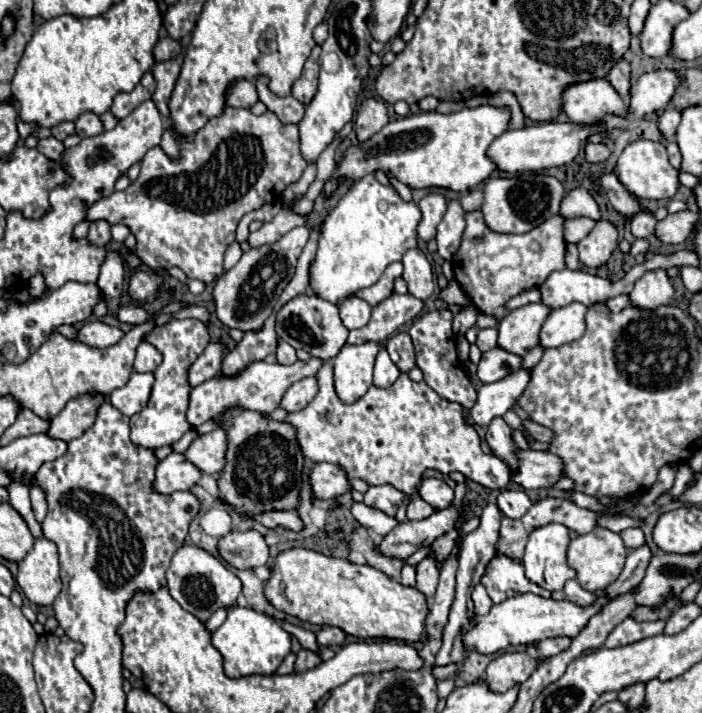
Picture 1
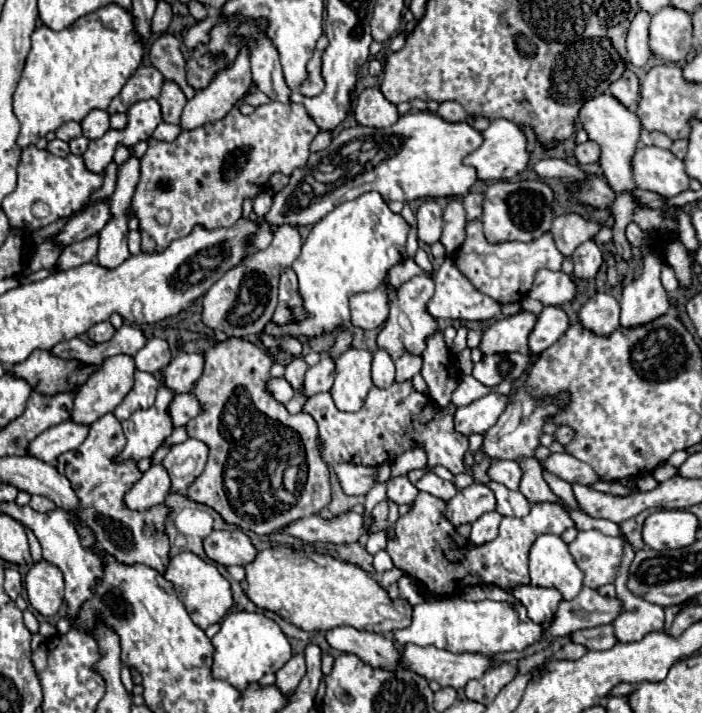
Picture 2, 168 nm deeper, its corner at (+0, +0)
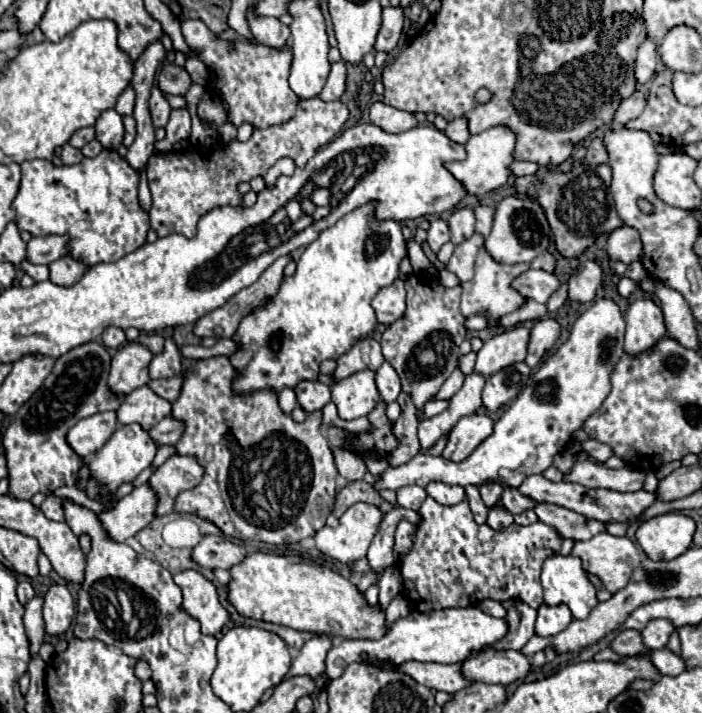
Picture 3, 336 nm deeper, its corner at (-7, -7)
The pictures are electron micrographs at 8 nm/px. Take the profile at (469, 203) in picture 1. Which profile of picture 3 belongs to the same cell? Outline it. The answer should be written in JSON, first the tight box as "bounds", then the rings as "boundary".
{"bounds":[474,205,494,237],"boundary":[[[478,205],[478,207],[474,207],[474,215],[476,215],[476,233],[486,237],[490,233],[490,227],[494,221],[494,209],[486,207],[486,205]]]}

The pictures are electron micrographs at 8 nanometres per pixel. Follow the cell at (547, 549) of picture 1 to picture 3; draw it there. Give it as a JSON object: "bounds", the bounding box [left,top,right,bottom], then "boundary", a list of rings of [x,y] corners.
{"bounds":[542,555,598,619],"boundary":[[[552,555],[544,561],[542,589],[546,605],[566,603],[574,619],[586,619],[598,605],[596,589],[590,583],[588,573],[582,569],[580,559],[572,555]]]}

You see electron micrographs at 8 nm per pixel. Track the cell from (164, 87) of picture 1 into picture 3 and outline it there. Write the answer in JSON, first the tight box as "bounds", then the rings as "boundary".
{"bounds":[155,109,190,153],"boundary":[[[174,109],[170,113],[170,121],[166,125],[166,139],[155,142],[155,150],[158,153],[166,153],[172,149],[172,143],[188,139],[190,137],[190,113],[188,109]]]}

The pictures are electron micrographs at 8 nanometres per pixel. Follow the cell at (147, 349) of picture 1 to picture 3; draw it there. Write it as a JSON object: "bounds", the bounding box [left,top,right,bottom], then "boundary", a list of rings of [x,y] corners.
{"bounds":[148,339,180,379],"boundary":[[[166,339],[164,351],[160,355],[154,355],[152,363],[148,365],[150,379],[164,379],[180,375],[180,349],[172,339]]]}

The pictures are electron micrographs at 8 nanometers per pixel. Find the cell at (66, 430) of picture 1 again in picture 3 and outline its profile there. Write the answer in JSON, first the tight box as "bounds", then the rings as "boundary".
{"bounds":[108,343,154,395],"boundary":[[[126,343],[114,357],[108,375],[108,389],[116,395],[132,393],[150,381],[148,363],[154,355],[140,343]]]}

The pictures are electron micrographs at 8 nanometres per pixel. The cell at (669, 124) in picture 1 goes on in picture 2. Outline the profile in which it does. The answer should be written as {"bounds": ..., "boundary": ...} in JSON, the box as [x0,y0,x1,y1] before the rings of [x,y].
{"bounds":[643,132,671,148],"boundary":[[[643,132],[643,138],[645,138],[645,144],[649,140],[649,144],[653,144],[653,146],[671,148],[671,140],[665,134],[659,134],[659,132]]]}

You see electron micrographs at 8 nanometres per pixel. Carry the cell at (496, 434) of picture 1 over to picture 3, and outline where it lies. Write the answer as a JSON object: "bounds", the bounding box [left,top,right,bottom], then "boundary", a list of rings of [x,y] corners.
{"bounds":[534,503,606,541],"boundary":[[[538,503],[534,507],[538,519],[546,525],[552,525],[564,539],[586,541],[598,533],[606,531],[606,525],[600,521],[588,521],[576,511],[568,511],[566,507],[556,507],[554,503]]]}

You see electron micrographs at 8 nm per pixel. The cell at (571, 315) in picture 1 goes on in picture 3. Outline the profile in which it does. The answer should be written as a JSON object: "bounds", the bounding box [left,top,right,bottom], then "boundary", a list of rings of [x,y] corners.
{"bounds":[526,317,562,367],"boundary":[[[542,317],[532,325],[530,343],[528,343],[528,357],[526,357],[528,367],[536,367],[540,363],[540,359],[546,355],[546,351],[550,351],[554,347],[560,333],[562,333],[562,327],[552,317]]]}

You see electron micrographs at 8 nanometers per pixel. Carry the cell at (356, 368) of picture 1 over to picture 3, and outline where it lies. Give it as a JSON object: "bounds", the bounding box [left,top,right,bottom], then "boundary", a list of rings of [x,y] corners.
{"bounds":[332,371,380,419],"boundary":[[[358,371],[332,387],[332,401],[338,407],[340,419],[356,419],[368,415],[380,401],[374,383],[374,371]]]}

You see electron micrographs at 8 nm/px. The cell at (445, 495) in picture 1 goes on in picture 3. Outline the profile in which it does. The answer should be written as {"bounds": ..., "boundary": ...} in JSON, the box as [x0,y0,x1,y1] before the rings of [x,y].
{"bounds":[426,481,466,505],"boundary":[[[440,481],[428,483],[426,493],[434,501],[438,501],[440,505],[456,505],[456,503],[460,503],[460,501],[466,499],[464,489],[460,485],[448,485],[448,483],[440,483]]]}

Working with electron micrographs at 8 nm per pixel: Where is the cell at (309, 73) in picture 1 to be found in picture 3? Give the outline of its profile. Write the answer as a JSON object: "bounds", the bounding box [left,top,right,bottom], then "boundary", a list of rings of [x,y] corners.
{"bounds":[318,61,346,101],"boundary":[[[342,61],[332,63],[326,85],[324,85],[324,89],[322,89],[322,93],[318,97],[324,99],[324,101],[340,99],[340,95],[344,93],[344,83],[346,83],[346,65]]]}

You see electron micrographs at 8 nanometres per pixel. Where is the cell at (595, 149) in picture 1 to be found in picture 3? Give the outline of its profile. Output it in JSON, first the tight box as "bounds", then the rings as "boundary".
{"bounds":[586,139,608,167],"boundary":[[[594,139],[590,143],[590,147],[586,149],[586,161],[592,167],[602,165],[602,163],[608,163],[608,153],[606,153],[606,149],[604,149],[604,145],[602,145],[600,139]]]}

